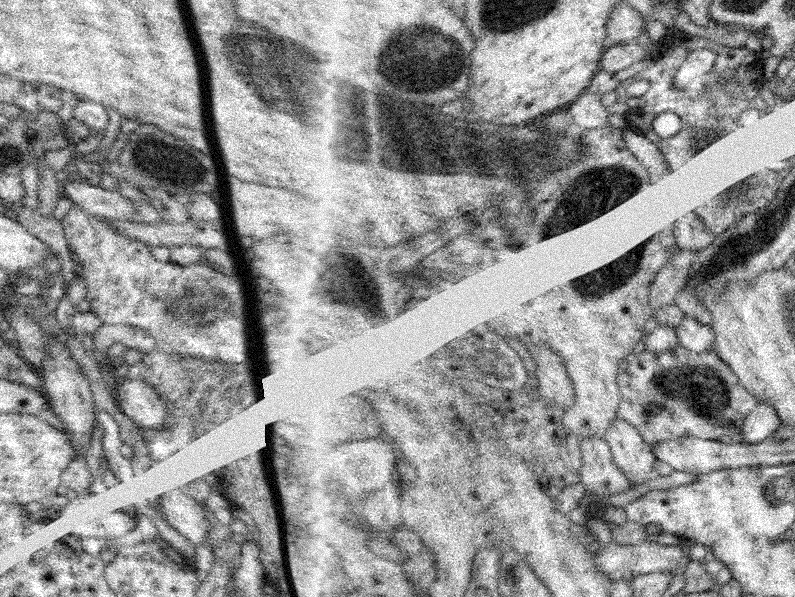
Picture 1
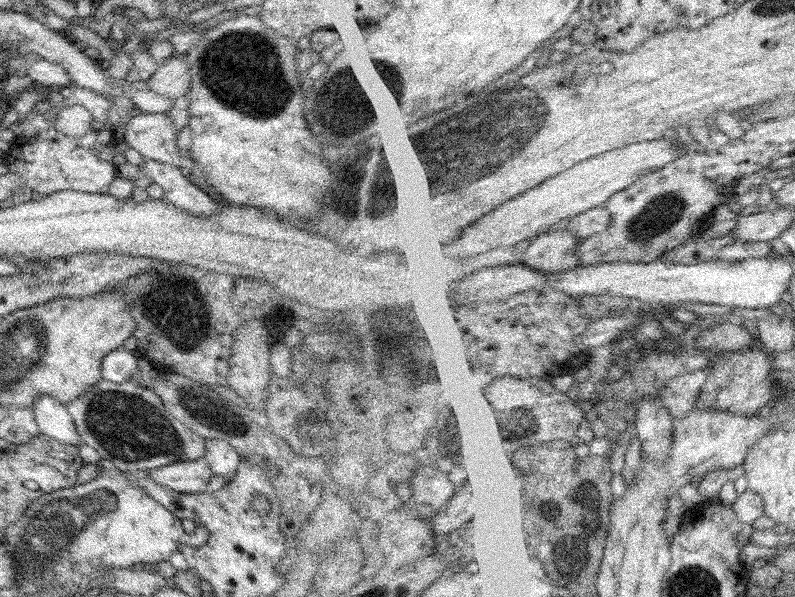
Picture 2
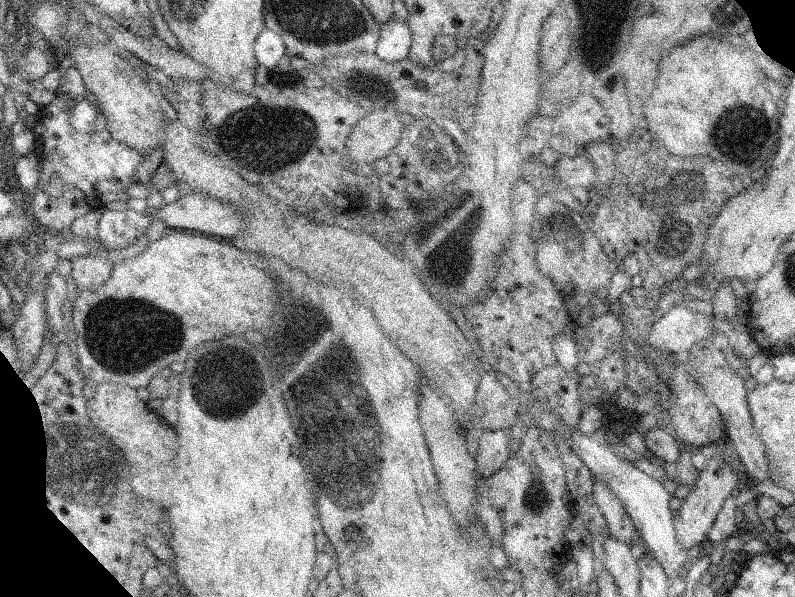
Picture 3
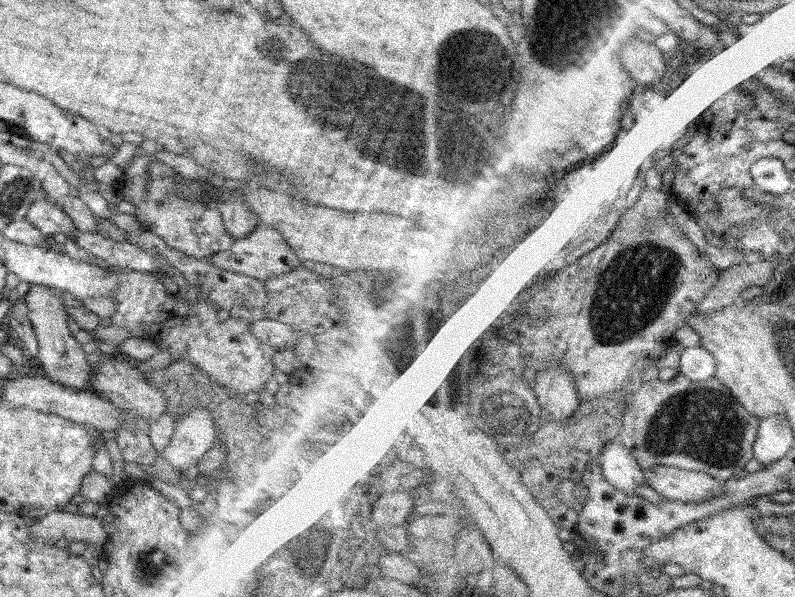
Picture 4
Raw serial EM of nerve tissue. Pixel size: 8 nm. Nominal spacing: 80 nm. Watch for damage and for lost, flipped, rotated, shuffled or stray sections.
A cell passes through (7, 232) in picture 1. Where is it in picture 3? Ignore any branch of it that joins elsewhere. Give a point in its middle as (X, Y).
(647, 502)

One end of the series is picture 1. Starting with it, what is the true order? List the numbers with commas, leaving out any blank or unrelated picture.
1, 4, 3, 2

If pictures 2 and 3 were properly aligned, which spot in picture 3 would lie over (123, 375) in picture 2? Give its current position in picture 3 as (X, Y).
(277, 48)

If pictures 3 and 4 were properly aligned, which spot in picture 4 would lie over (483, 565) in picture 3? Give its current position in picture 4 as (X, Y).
(165, 127)

